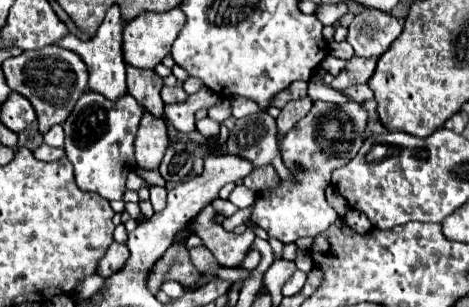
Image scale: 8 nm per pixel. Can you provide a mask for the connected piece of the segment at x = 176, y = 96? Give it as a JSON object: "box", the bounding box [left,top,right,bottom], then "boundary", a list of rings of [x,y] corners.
{"box":[162,84,188,104],"boundary":[[[178,84],[178,86],[174,86],[174,88],[168,88],[168,86],[164,86],[162,88],[164,90],[164,102],[166,104],[174,104],[174,102],[184,102],[186,98],[188,98],[188,94],[184,92],[184,88]]]}

